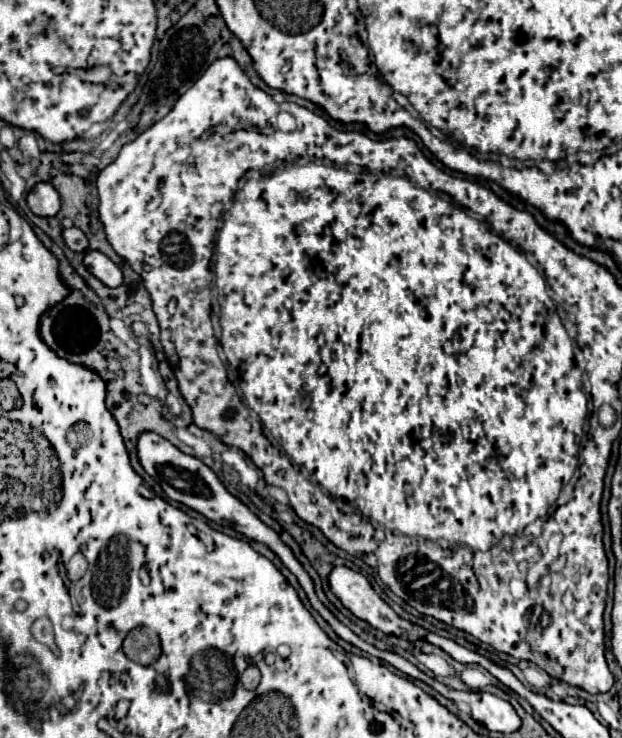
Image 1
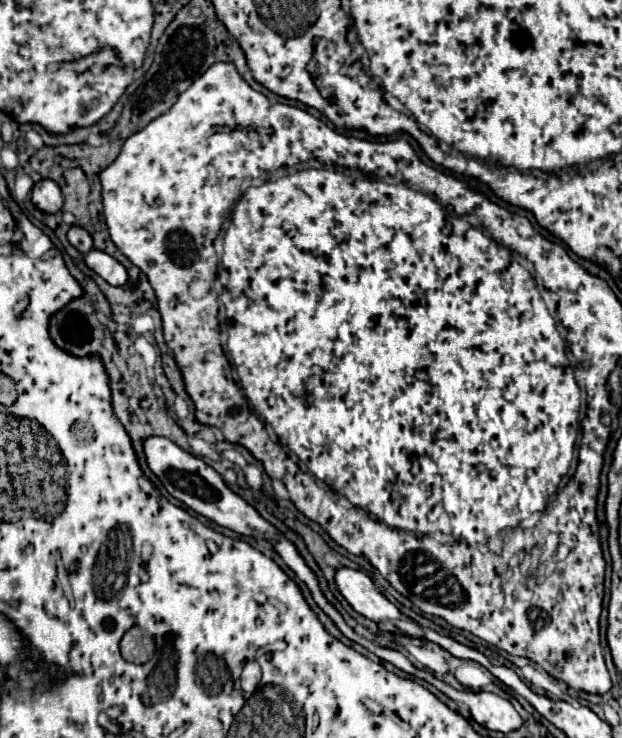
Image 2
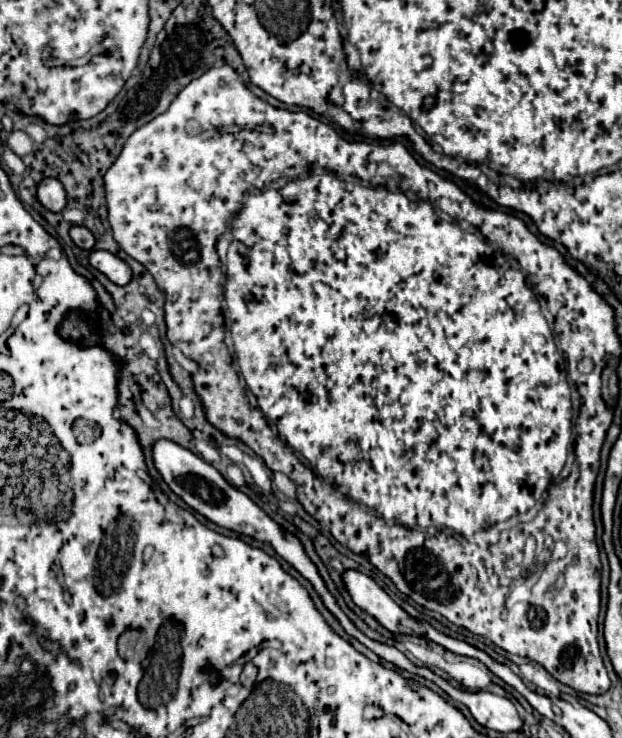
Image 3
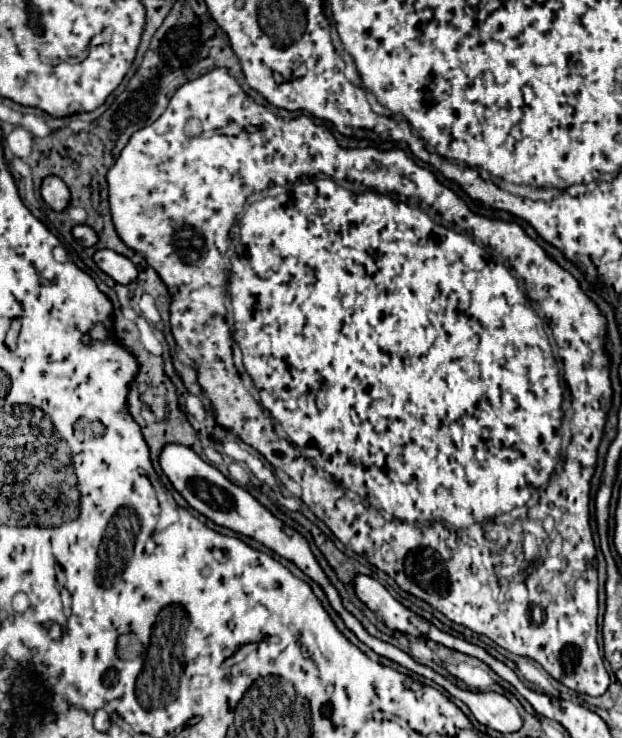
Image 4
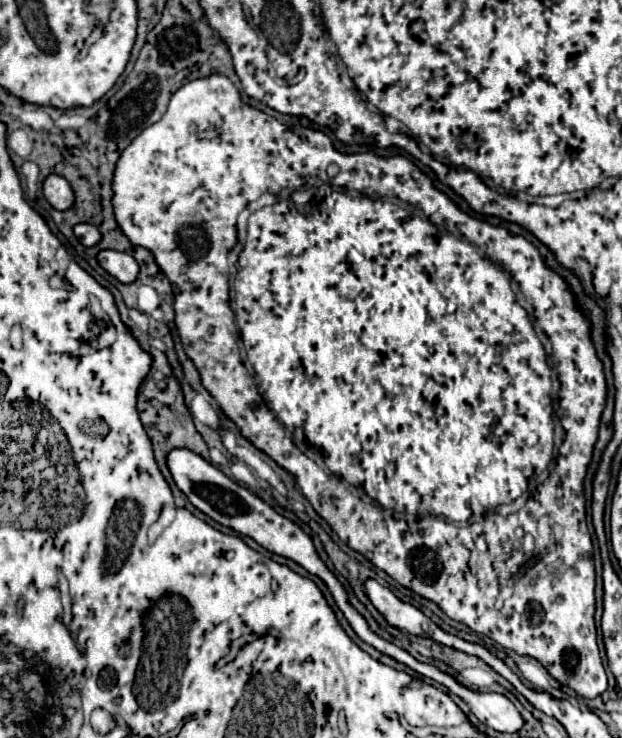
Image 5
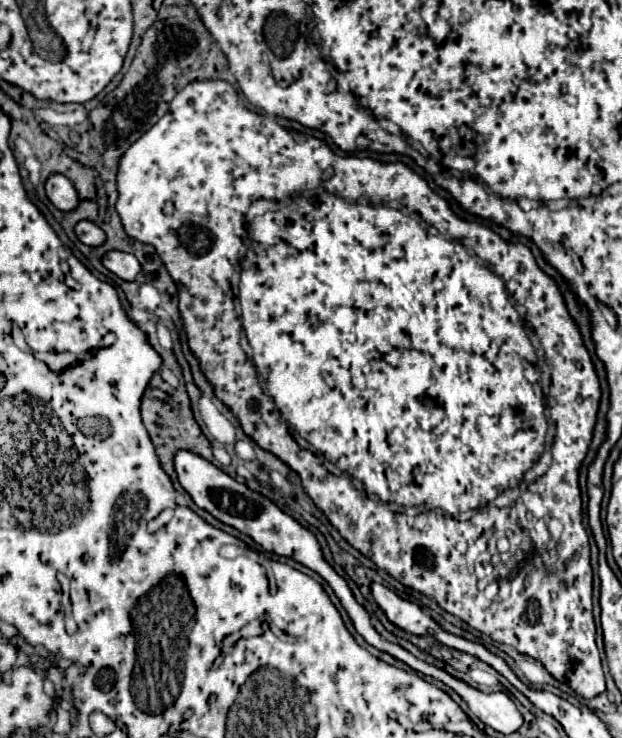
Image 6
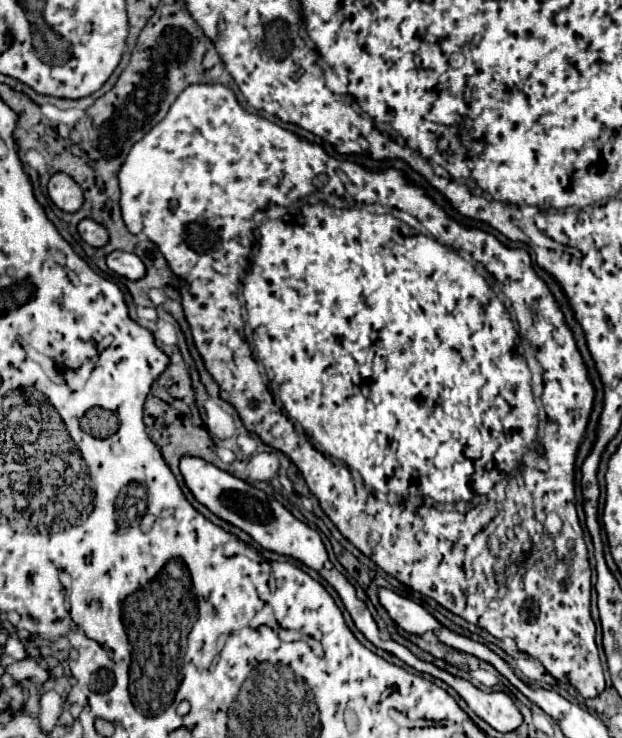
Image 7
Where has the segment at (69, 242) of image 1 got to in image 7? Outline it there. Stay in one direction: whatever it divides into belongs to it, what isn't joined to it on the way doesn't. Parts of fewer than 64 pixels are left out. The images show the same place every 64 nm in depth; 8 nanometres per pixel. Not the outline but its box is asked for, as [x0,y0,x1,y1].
[78,218,108,248]

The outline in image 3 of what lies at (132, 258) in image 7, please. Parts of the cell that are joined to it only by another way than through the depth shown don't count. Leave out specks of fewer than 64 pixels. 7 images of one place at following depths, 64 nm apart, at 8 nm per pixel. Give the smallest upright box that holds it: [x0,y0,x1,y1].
[90,250,132,286]

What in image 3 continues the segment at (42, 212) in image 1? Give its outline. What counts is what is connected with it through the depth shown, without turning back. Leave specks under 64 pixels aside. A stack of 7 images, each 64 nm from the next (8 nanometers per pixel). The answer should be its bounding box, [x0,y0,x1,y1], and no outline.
[38,178,66,212]

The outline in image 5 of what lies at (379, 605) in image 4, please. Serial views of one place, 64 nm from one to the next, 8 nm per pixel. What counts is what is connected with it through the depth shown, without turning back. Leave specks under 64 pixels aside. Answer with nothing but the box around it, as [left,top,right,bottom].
[362,578,432,636]

